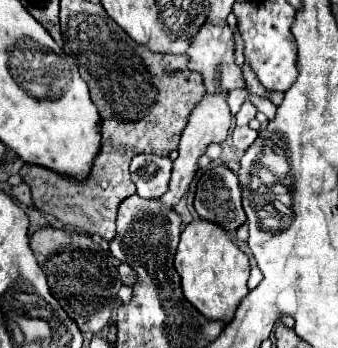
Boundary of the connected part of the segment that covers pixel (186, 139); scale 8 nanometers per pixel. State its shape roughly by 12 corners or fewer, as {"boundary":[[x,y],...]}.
{"boundary":[[227,92],[203,94],[181,134],[169,192],[175,208],[189,190],[197,160],[231,126]]}

